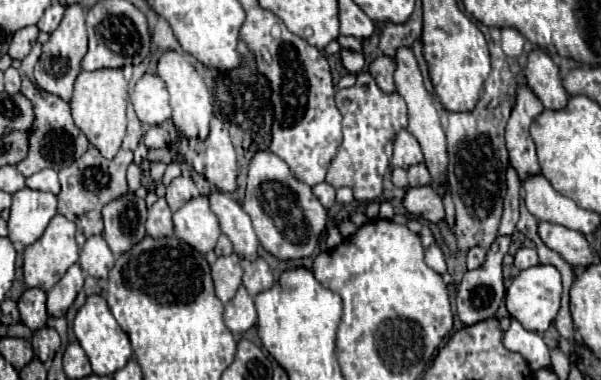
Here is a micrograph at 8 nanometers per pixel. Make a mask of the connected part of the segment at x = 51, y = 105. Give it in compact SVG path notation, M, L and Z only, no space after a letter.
M38 42L38 46L32 46L30 54L22 60L22 66L20 66L20 74L26 74L22 76L22 94L26 98L32 100L34 104L34 124L30 128L30 152L26 156L26 160L22 160L16 168L24 174L24 176L32 176L34 172L40 172L44 168L52 168L52 170L62 170L64 166L70 166L74 160L78 160L86 150L88 150L88 138L82 134L82 130L78 130L72 122L72 114L70 114L70 104L64 102L62 98L54 96L54 94L48 94L48 92L42 92L34 82L32 82L32 70L34 70L34 64L38 62L42 54L42 44Z

